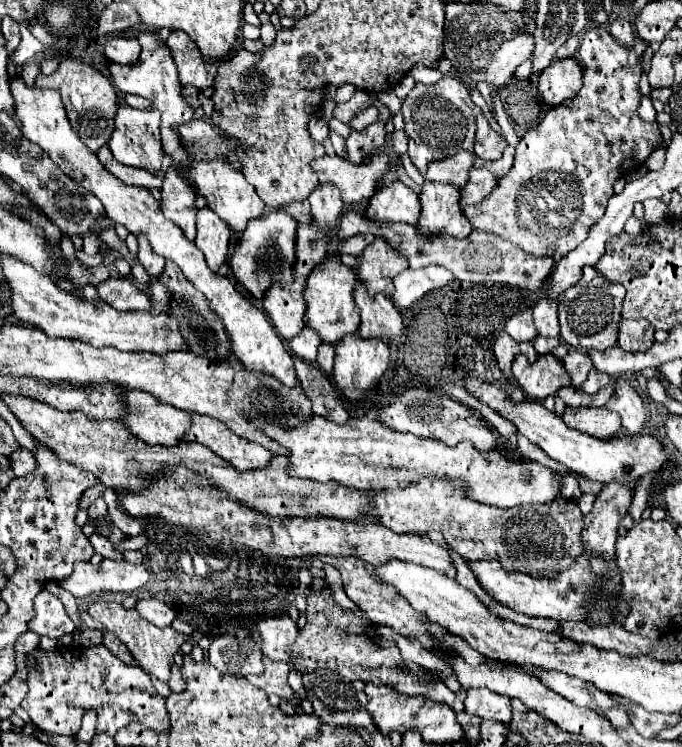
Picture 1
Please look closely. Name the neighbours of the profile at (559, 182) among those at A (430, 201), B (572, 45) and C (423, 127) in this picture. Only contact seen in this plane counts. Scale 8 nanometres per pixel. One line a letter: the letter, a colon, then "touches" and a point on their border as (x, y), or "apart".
A: touches (467, 219)
B: touches (579, 46)
C: apart

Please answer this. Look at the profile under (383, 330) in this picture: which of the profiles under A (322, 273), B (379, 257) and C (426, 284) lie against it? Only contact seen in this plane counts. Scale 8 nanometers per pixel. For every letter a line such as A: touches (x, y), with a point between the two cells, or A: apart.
A: touches (358, 307)
B: touches (370, 294)
C: touches (393, 303)

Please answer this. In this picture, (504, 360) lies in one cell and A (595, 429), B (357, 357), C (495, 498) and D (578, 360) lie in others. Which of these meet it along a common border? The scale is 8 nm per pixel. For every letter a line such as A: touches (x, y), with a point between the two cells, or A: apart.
A: apart
B: apart
C: apart
D: apart

